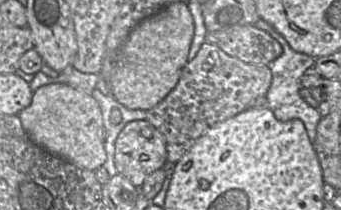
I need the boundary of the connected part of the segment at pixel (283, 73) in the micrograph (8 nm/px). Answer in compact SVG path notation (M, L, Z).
M259 19L254 25L255 27L269 33L282 46L282 54L268 64L272 72L272 83L266 94L268 107L272 110L276 119L282 122L287 122L293 119L301 120L305 125L309 139L314 147L314 141L317 134L317 126L322 116L318 110L313 108L302 99L300 90L303 88L301 84L301 77L308 68L314 66L315 59L307 54L294 51L290 47L287 40L266 21Z

